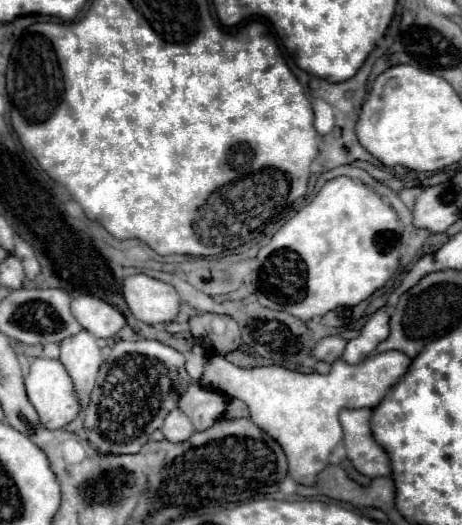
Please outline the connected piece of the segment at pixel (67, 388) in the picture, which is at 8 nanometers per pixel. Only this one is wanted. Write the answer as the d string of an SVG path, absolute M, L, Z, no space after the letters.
M37 357L31 363L31 371L25 377L25 387L27 387L27 395L29 401L33 403L33 407L39 413L41 423L47 429L61 429L67 423L71 423L77 413L79 413L79 399L73 387L73 381L69 379L69 373L65 371L63 363L59 359L47 359L47 357Z

